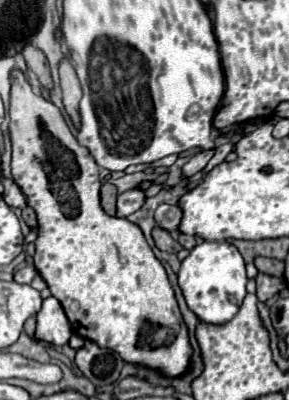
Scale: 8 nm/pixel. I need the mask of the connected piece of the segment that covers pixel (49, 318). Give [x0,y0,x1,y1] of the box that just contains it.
[36,296,72,346]

